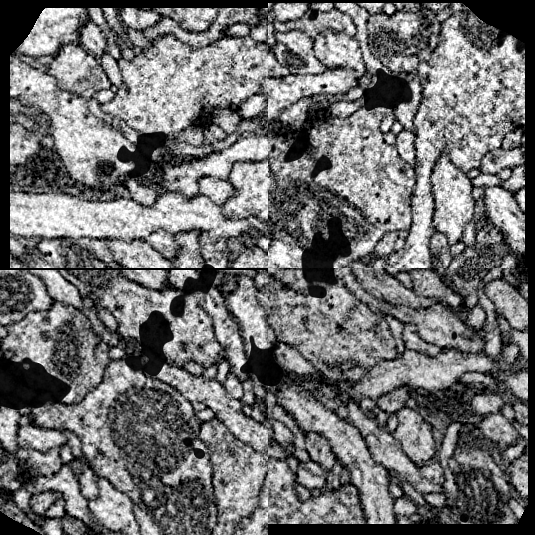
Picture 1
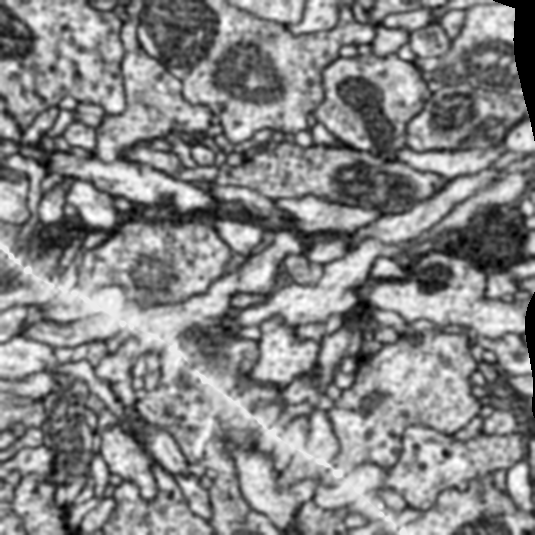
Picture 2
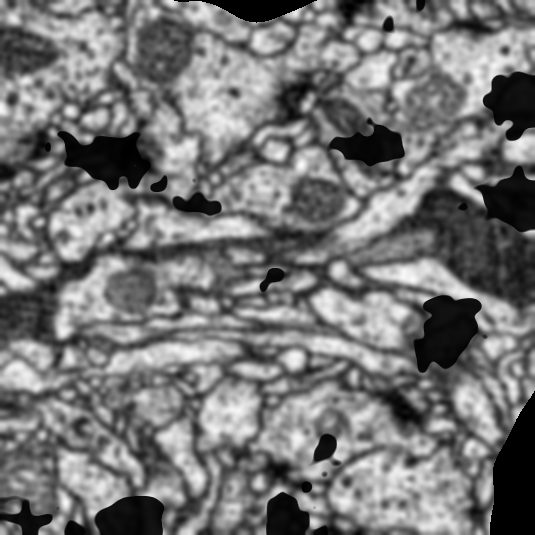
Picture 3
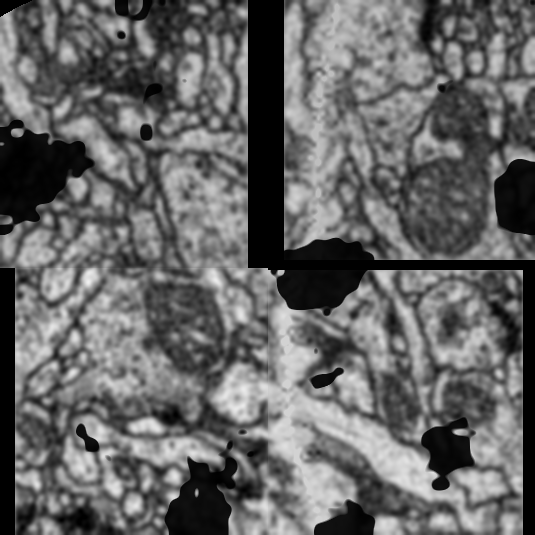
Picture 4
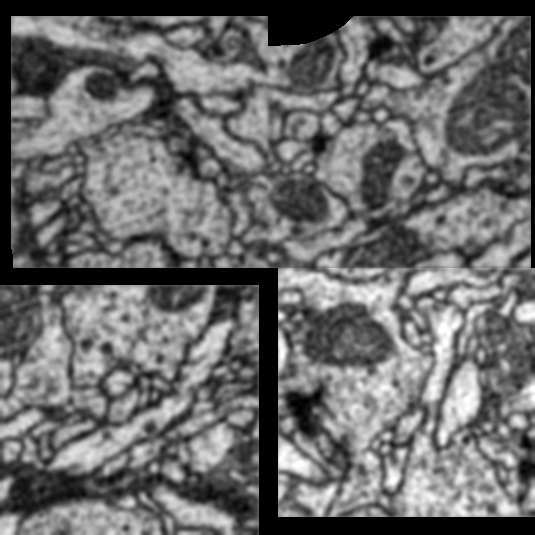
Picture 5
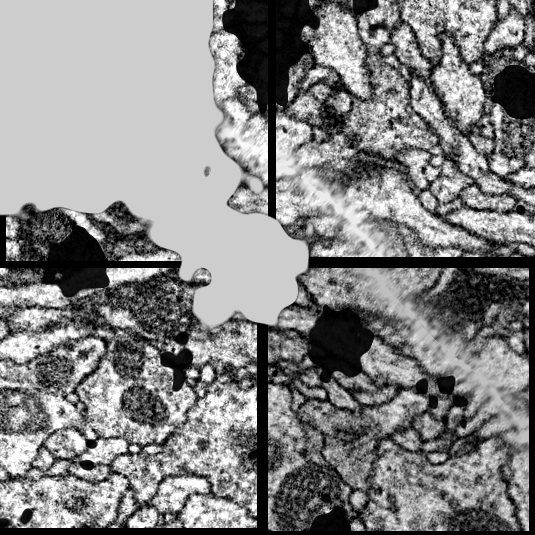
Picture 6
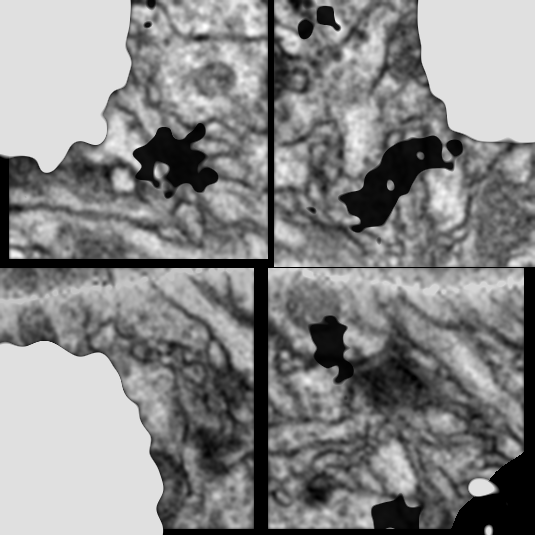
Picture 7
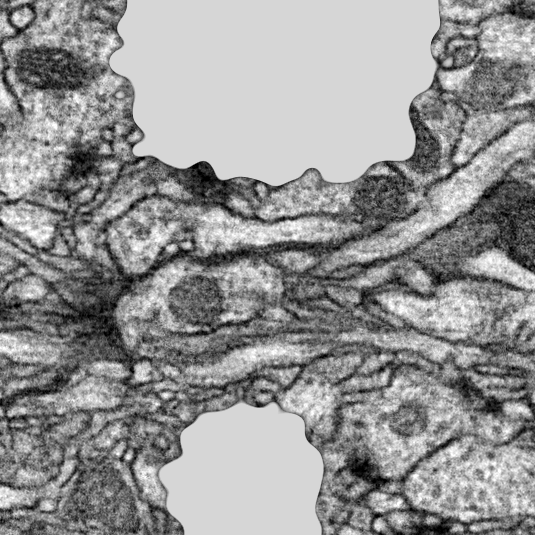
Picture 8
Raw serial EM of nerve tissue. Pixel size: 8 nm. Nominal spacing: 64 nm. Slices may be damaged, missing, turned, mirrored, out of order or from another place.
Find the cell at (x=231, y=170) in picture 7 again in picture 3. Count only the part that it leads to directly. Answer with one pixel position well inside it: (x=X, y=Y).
(x=255, y=372)

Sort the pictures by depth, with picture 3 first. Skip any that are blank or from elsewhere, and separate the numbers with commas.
3, 8, 7, 6, 2, 5, 1, 4

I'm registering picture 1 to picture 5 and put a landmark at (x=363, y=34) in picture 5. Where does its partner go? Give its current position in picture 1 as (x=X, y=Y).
(x=9, y=474)

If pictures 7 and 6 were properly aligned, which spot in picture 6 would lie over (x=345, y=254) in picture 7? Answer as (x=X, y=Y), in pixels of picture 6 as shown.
(x=389, y=175)

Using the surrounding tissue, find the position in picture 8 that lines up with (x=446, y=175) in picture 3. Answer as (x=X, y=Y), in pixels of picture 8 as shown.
(x=502, y=162)

